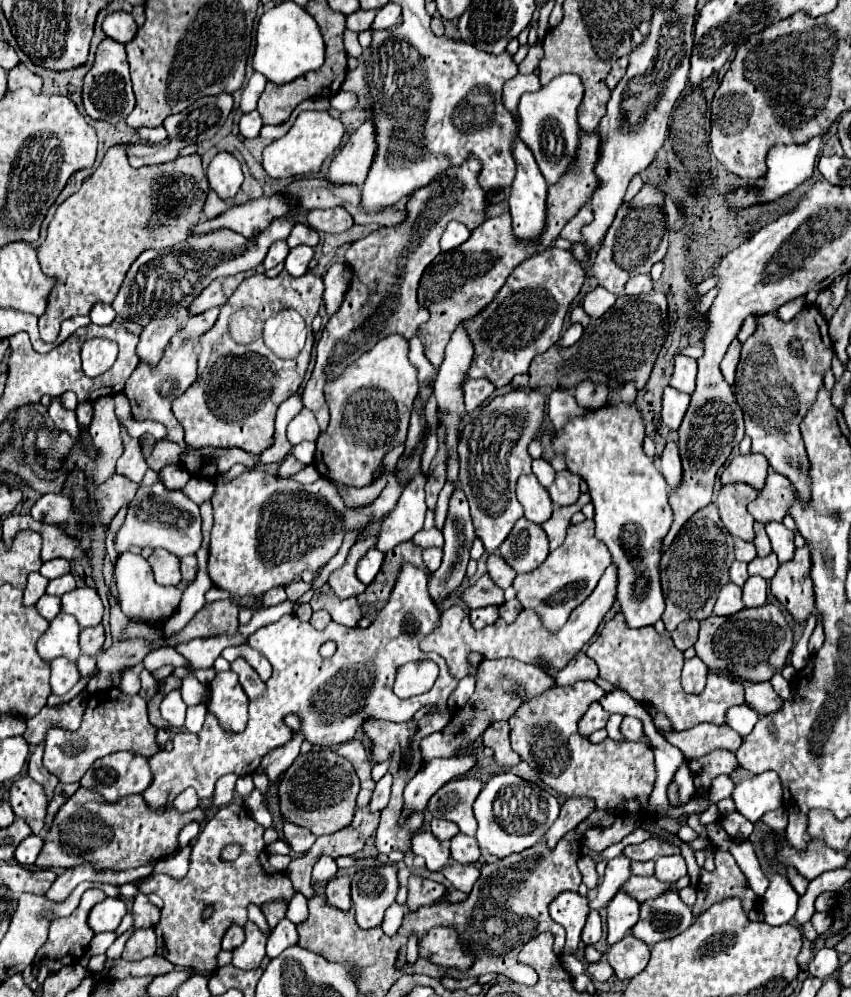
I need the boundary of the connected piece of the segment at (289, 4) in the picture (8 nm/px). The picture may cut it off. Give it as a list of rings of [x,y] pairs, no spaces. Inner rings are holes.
[[[282,1],[274,9],[266,11],[258,21],[256,31],[256,53],[252,59],[252,65],[258,73],[266,75],[270,81],[284,85],[290,83],[308,71],[316,71],[324,63],[324,37],[320,33],[320,25],[314,17],[306,13],[304,7],[300,7],[294,1]]]

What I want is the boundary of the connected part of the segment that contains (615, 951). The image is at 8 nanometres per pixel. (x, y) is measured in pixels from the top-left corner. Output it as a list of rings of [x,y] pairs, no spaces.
[[[626,935],[622,941],[614,943],[606,951],[606,959],[612,965],[618,979],[630,979],[638,975],[644,969],[644,965],[648,965],[648,957],[650,947],[634,935]]]

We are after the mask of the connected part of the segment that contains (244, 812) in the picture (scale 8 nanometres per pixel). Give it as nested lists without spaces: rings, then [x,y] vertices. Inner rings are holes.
[[[224,805],[204,825],[198,839],[192,843],[190,869],[184,879],[174,879],[170,875],[152,875],[140,885],[142,893],[156,893],[164,901],[160,921],[156,925],[158,955],[168,957],[168,961],[178,967],[190,967],[198,973],[214,971],[222,935],[232,923],[246,923],[248,903],[262,905],[280,897],[290,901],[294,889],[288,879],[288,873],[276,871],[268,863],[262,833],[264,827],[256,825],[256,821],[250,821],[250,813],[244,805]],[[228,845],[240,845],[242,853],[238,855],[238,859],[222,859],[220,853]],[[252,849],[256,849],[256,855],[252,855]],[[206,907],[212,907],[210,917],[202,915]]]

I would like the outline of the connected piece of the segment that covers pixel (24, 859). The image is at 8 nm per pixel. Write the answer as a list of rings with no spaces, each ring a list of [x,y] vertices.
[[[30,835],[30,837],[26,837],[26,839],[18,845],[14,857],[16,857],[16,861],[22,863],[22,865],[34,865],[36,857],[40,855],[40,849],[42,849],[42,837]]]

